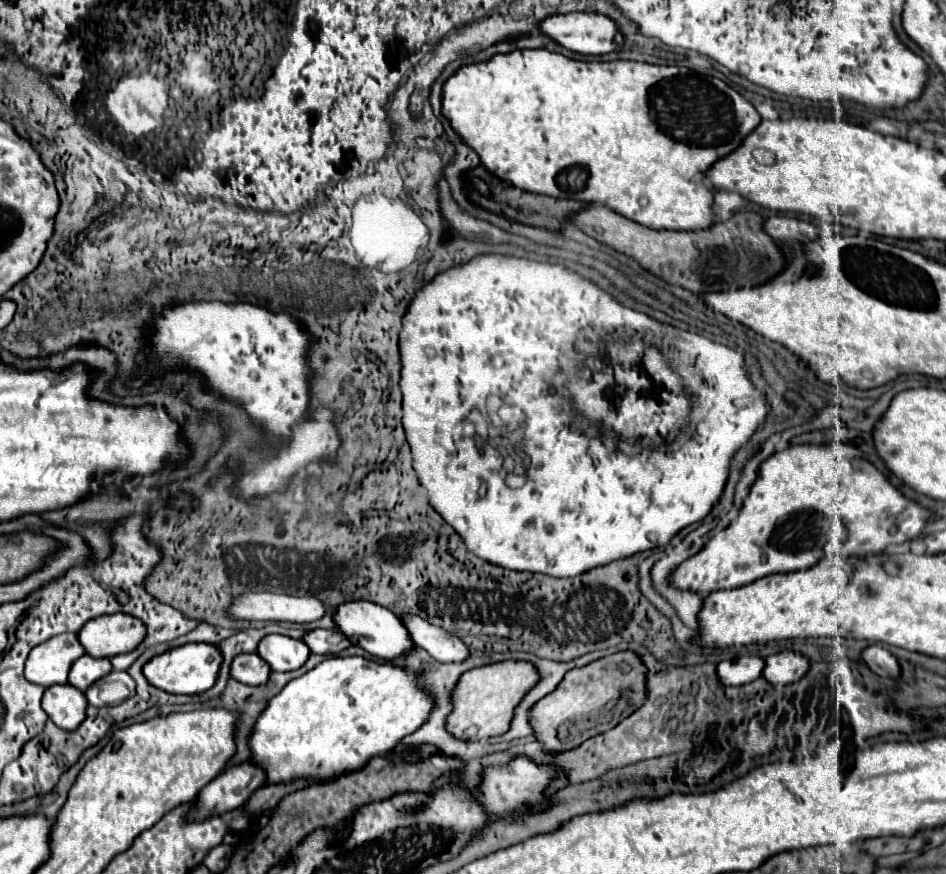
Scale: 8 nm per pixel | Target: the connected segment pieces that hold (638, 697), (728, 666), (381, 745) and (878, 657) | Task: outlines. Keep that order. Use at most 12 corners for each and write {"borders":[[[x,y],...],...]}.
{"borders":[[[620,651],[568,671],[530,717],[574,749],[644,705],[646,669]],[[752,655],[718,663],[724,685],[758,679],[764,659]],[[332,657],[264,709],[268,783],[332,779],[428,721],[420,673]],[[880,645],[866,647],[862,659],[880,677],[900,675],[896,657]]]}

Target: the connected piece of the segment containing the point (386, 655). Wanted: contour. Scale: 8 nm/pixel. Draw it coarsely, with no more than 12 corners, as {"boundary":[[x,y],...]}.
{"boundary":[[370,601],[332,615],[352,645],[382,659],[414,647],[396,615]]}

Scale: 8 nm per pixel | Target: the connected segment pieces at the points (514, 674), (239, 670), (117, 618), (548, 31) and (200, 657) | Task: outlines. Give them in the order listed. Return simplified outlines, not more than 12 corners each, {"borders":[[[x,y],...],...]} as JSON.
{"borders":[[[528,661],[464,673],[446,729],[464,741],[506,733],[538,681]],[[256,653],[236,655],[230,677],[264,685],[270,667]],[[126,613],[96,617],[78,631],[92,657],[128,653],[144,623]],[[602,13],[554,15],[540,31],[582,55],[624,47]],[[188,643],[152,657],[146,681],[196,695],[218,677],[216,645]]]}

